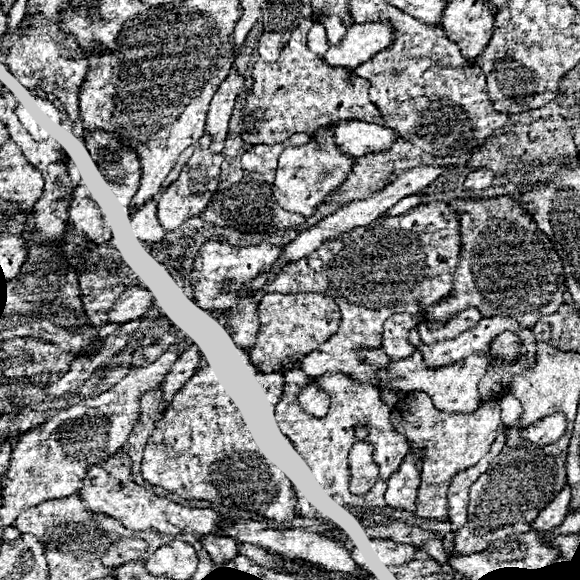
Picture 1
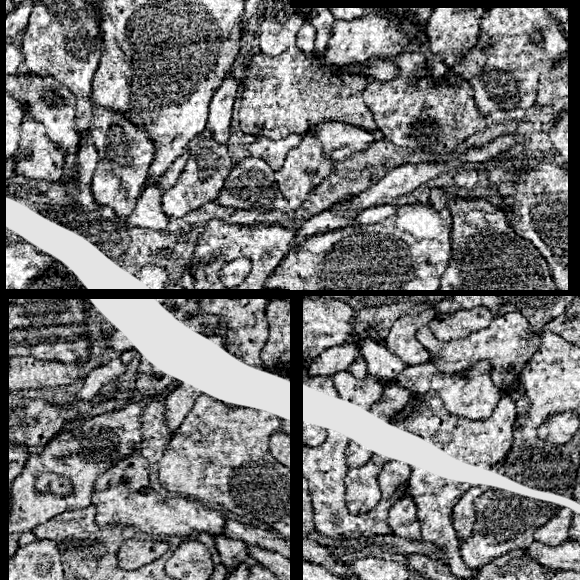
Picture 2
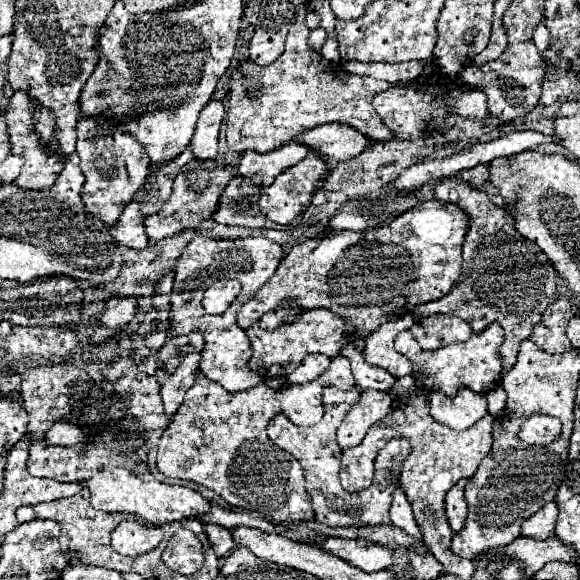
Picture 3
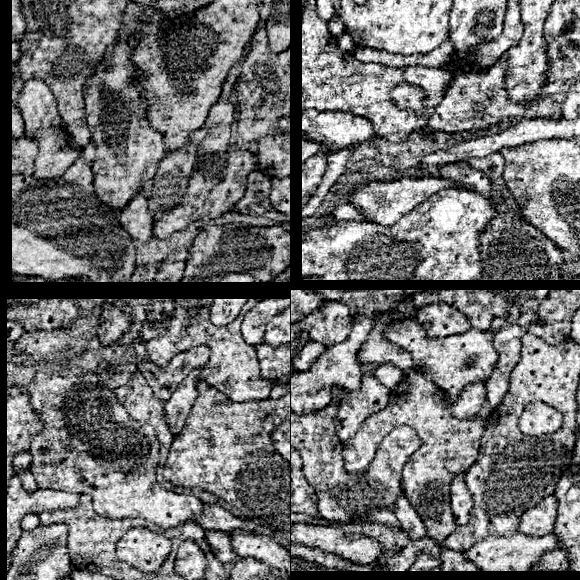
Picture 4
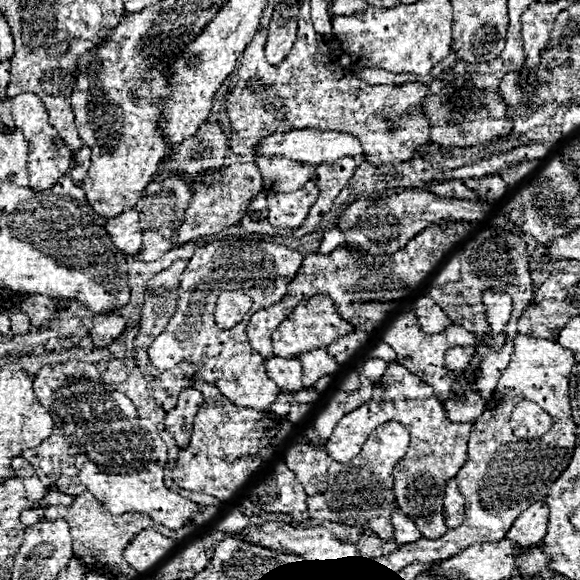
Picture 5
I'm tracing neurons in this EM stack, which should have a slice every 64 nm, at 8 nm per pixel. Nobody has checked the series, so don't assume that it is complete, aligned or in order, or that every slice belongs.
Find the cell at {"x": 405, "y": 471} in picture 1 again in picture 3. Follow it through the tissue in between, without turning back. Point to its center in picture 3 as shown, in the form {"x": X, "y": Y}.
{"x": 402, "y": 517}

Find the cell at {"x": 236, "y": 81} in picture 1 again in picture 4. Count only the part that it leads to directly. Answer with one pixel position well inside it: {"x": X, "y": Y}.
{"x": 214, "y": 138}

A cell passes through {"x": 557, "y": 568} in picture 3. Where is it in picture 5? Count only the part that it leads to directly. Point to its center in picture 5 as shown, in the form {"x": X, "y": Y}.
{"x": 534, "y": 559}

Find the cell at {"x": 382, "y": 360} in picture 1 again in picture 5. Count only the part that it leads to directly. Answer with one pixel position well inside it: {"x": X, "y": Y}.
{"x": 376, "y": 368}

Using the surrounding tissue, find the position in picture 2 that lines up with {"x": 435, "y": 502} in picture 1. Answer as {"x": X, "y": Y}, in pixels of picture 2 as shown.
{"x": 439, "y": 519}

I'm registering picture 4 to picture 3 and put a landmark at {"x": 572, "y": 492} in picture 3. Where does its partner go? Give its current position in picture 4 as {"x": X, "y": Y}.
{"x": 573, "y": 483}

